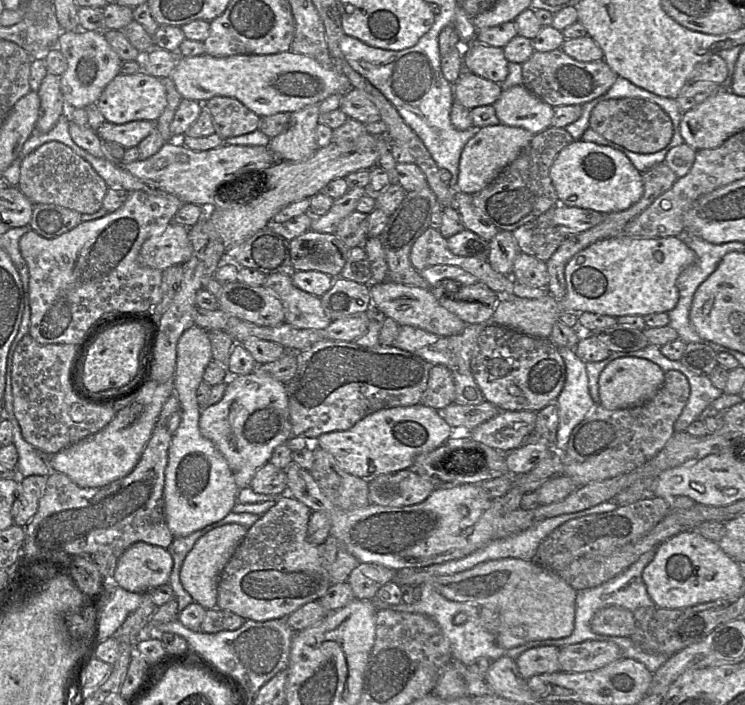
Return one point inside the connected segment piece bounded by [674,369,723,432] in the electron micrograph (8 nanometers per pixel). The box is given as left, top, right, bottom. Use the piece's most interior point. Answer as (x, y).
(703, 393)

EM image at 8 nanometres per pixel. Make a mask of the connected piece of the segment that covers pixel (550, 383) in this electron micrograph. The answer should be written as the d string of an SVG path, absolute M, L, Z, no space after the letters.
M488 324L478 338L471 370L485 401L500 411L538 412L561 393L566 366L549 338L537 338L496 324Z

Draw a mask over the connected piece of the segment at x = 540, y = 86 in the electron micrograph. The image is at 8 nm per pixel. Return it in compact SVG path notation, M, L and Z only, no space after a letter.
M561 48L549 52L534 51L532 56L521 64L521 66L523 85L553 108L558 106L583 105L590 102L605 94L619 77L604 60L580 62L565 54Z

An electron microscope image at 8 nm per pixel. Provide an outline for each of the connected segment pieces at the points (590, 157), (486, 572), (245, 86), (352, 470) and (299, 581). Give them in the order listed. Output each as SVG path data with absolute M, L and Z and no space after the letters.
M574 140L558 153L550 168L550 177L558 202L603 214L627 210L644 193L642 174L626 155L613 148L583 140Z
M491 560L453 575L435 575L423 568L404 568L397 571L392 582L410 586L428 583L449 600L497 609L502 624L495 634L496 641L506 649L536 640L568 637L574 630L577 591L555 572L533 561Z
M292 51L228 57L214 57L208 54L183 56L169 78L173 80L184 99L205 103L215 96L232 97L259 117L280 112L293 113L307 106L320 104L333 94L346 94L350 89L354 89L339 70L326 69L315 59Z
M418 403L378 410L348 430L325 433L312 442L330 453L346 473L369 480L411 469L419 455L438 448L451 437L452 432L439 411Z
M282 494L274 507L250 528L225 565L218 582L217 608L229 610L244 619L267 621L285 619L301 606L319 600L331 587L328 571L322 563L318 545L307 539L311 509L289 494Z

